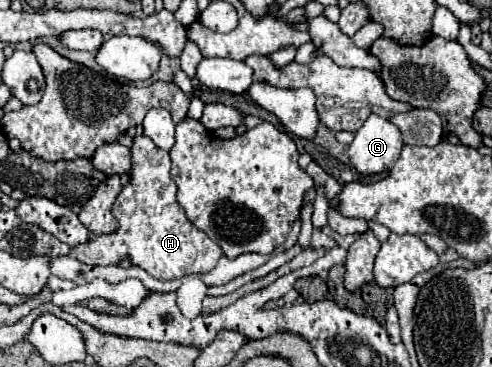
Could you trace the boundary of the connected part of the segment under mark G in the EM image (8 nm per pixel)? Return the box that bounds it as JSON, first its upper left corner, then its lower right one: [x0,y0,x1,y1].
[348,115,402,175]

